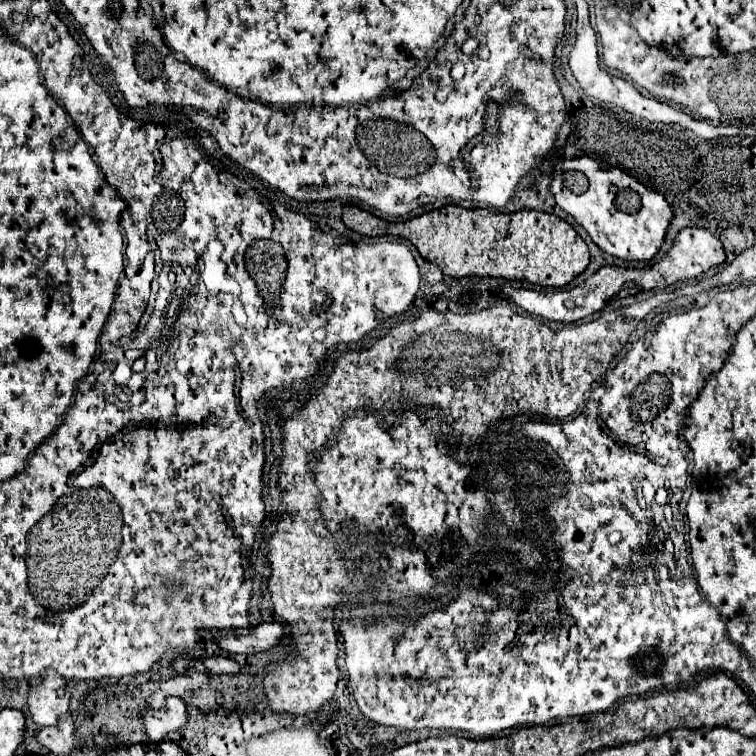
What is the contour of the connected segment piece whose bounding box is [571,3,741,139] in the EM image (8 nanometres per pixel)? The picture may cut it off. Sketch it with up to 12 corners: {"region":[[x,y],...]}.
{"region":[[587,3],[577,7],[571,71],[591,97],[651,123],[675,121],[697,137],[741,134],[697,121],[599,69]]}

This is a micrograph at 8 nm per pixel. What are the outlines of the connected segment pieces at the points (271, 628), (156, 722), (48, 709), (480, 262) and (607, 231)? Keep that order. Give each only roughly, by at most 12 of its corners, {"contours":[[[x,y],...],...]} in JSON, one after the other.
{"contours":[[[277,621],[261,623],[249,633],[219,635],[229,653],[271,651],[283,637]],[[169,697],[165,711],[145,713],[145,731],[153,743],[177,733],[187,721],[185,703]],[[49,669],[29,693],[37,725],[55,725],[69,713],[69,691]],[[449,205],[401,223],[449,277],[563,287],[589,265],[543,211]],[[589,157],[557,163],[557,205],[617,259],[651,259],[673,211]]]}

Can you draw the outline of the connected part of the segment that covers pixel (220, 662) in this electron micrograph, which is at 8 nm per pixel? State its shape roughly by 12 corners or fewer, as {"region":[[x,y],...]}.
{"region":[[207,657],[203,663],[211,675],[237,675],[237,661]]}

